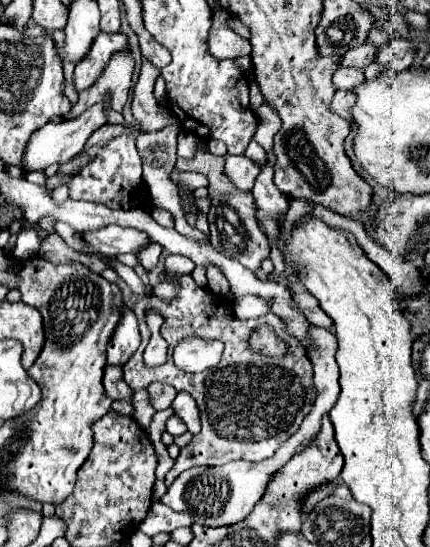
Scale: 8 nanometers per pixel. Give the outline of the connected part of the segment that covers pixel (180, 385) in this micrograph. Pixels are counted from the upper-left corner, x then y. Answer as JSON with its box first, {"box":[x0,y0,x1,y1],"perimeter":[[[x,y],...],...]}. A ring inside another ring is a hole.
{"box":[122,274,314,486],"perimeter":[[[190,274],[178,276],[176,288],[178,292],[174,298],[160,298],[152,292],[134,304],[134,314],[138,316],[138,326],[142,332],[142,344],[122,366],[124,380],[132,390],[148,388],[156,380],[168,382],[178,392],[188,392],[200,408],[202,430],[198,436],[192,436],[188,446],[180,450],[180,456],[176,458],[172,470],[166,474],[166,486],[170,486],[170,480],[174,480],[180,472],[194,466],[222,466],[232,460],[260,462],[264,458],[270,458],[278,450],[278,446],[286,442],[288,436],[298,428],[298,424],[302,424],[314,404],[312,362],[308,360],[306,352],[298,348],[298,341],[292,336],[286,336],[284,324],[277,316],[269,312],[257,319],[238,320],[232,310],[232,302],[226,296],[212,294],[200,288]],[[146,308],[158,308],[166,318],[160,334],[168,342],[168,360],[156,368],[148,368],[142,362],[142,352],[150,342],[150,330],[144,320]],[[262,324],[272,326],[274,334],[289,345],[290,354],[268,358],[250,350],[250,334]],[[184,336],[200,336],[204,340],[224,342],[220,364],[200,374],[188,374],[176,368],[172,362],[172,350]],[[228,422],[236,422],[236,430],[234,424]]]}

